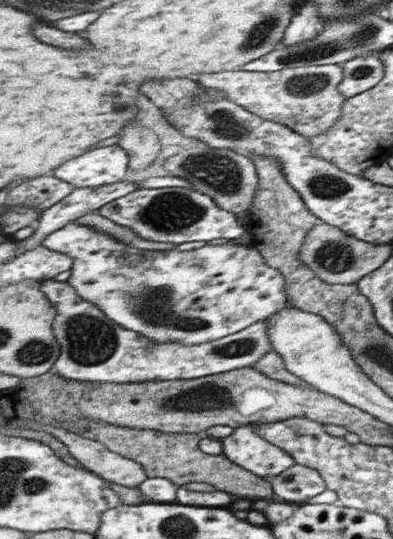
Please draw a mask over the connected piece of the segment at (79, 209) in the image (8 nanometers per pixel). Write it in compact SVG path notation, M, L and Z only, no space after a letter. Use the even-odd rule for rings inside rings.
M125 181L115 185L105 185L105 187L76 188L64 201L43 212L36 224L37 233L29 239L19 240L19 248L33 250L33 248L43 246L47 236L133 193L139 189L139 186L141 183Z

